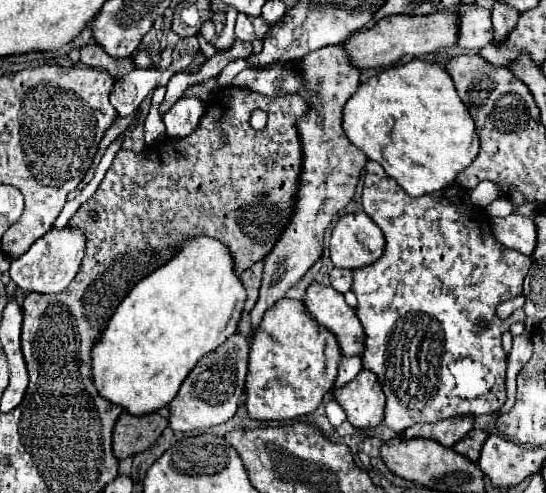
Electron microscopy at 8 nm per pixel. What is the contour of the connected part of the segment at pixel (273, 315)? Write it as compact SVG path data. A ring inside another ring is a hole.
M281 298L269 308L261 324L253 332L253 344L249 352L249 374L245 382L245 406L253 420L291 420L317 410L323 396L333 388L339 366L339 344L323 326L311 318L301 300Z

